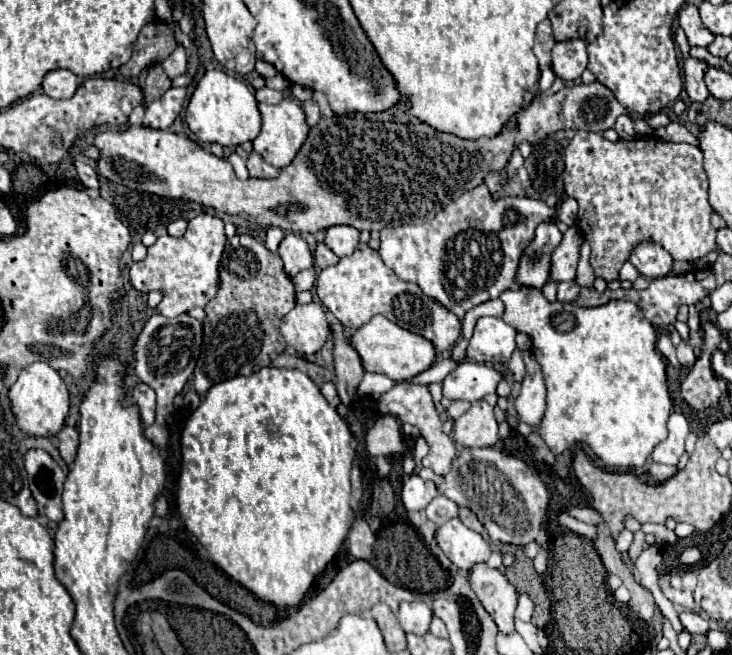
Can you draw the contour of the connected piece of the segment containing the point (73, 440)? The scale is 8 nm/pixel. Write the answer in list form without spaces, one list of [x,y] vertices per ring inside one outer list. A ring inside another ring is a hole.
[[[64,426],[60,432],[58,432],[58,450],[60,450],[60,456],[64,458],[66,464],[72,464],[74,458],[76,458],[76,450],[78,450],[78,428],[76,426]]]

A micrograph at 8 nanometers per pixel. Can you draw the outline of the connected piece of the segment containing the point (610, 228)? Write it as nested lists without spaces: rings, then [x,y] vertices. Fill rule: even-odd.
[[[576,132],[576,136],[570,140],[570,144],[566,146],[566,152],[564,152],[564,162],[566,162],[566,168],[564,168],[564,190],[566,190],[566,196],[572,196],[578,200],[578,220],[576,220],[576,226],[580,230],[580,234],[584,236],[584,240],[592,246],[592,254],[590,254],[590,262],[592,262],[592,268],[594,268],[594,274],[604,278],[606,282],[610,280],[616,280],[618,278],[618,272],[622,268],[622,264],[630,258],[630,252],[636,248],[636,244],[642,242],[642,230],[648,230],[646,234],[646,240],[648,242],[658,242],[662,244],[674,260],[686,260],[686,262],[694,262],[698,260],[700,256],[704,256],[706,252],[710,250],[716,250],[716,230],[712,228],[710,224],[710,214],[712,214],[712,206],[708,204],[708,198],[706,198],[706,176],[704,176],[704,166],[702,166],[702,152],[698,146],[690,146],[690,144],[684,144],[684,142],[664,142],[664,140],[658,140],[654,136],[644,136],[644,138],[632,138],[632,140],[618,140],[618,142],[608,142],[600,132]]]

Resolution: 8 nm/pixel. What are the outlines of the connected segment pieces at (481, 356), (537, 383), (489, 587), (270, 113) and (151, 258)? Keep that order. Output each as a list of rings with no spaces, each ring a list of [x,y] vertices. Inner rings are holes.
[[[480,318],[466,348],[466,358],[474,362],[506,364],[516,348],[516,330],[502,318]]]
[[[530,350],[522,352],[522,360],[526,364],[526,376],[522,380],[522,392],[514,402],[518,418],[528,426],[538,426],[546,412],[546,388],[540,366]]]
[[[478,562],[472,566],[468,580],[486,612],[498,624],[498,630],[504,634],[514,632],[514,610],[518,594],[514,586],[506,580],[502,570]]]
[[[284,98],[276,106],[258,104],[258,108],[260,108],[260,116],[262,116],[262,130],[252,140],[254,152],[260,154],[268,164],[272,164],[276,168],[284,168],[294,160],[296,152],[300,150],[300,146],[304,144],[304,140],[308,136],[308,124],[304,118],[304,110],[290,98]]]
[[[198,214],[188,222],[184,236],[160,236],[156,244],[148,248],[148,256],[142,262],[130,266],[130,282],[140,292],[160,290],[164,298],[156,310],[166,318],[176,318],[196,306],[204,308],[204,304],[216,296],[218,264],[224,244],[224,222],[212,214]]]

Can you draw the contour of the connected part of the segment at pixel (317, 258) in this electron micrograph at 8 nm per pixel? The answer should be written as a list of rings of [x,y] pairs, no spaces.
[[[318,242],[316,250],[314,250],[314,268],[320,272],[332,264],[338,264],[338,256],[324,244],[324,242]]]

